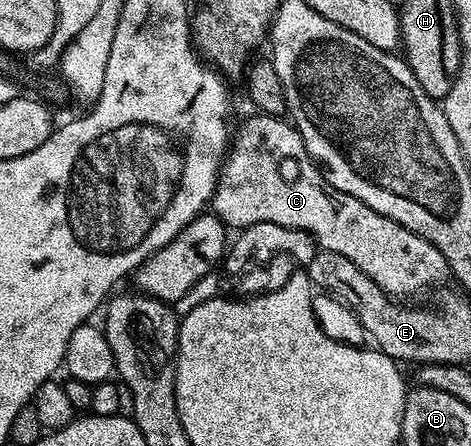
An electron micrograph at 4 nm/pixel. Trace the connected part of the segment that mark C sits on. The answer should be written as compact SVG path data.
M263 112L253 115L253 118L245 120L237 138L235 135L228 156L220 168L216 190L212 193L211 213L225 226L243 228L254 224L282 224L282 228L298 228L311 236L320 250L338 252L338 256L346 256L346 260L358 264L358 268L362 268L362 272L370 276L370 280L374 280L378 288L397 300L415 299L412 298L415 294L432 290L444 281L449 281L450 271L446 256L442 256L442 252L438 252L432 242L402 228L402 224L374 212L374 208L362 204L362 200L346 196L346 192L338 192L338 188L328 182L323 169L306 152L306 144L291 121Z

